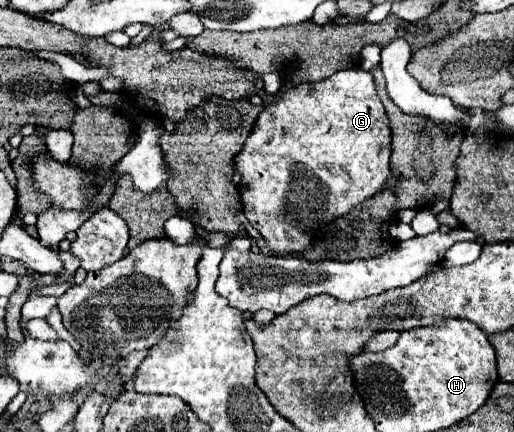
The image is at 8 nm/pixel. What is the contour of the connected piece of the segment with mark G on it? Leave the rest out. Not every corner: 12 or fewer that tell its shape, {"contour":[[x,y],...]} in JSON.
{"contour":[[360,67],[284,91],[234,159],[276,253],[384,187]]}

